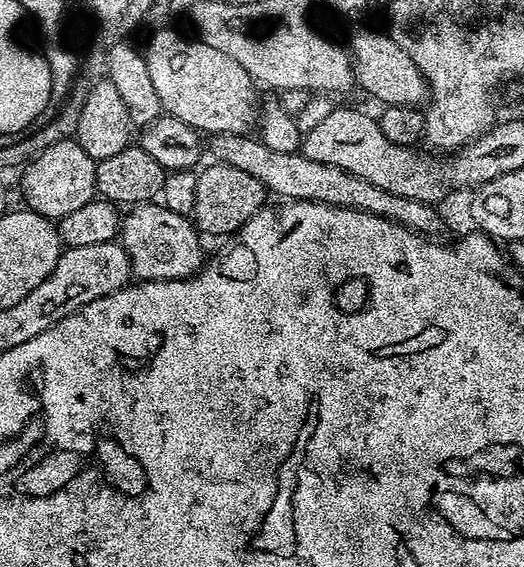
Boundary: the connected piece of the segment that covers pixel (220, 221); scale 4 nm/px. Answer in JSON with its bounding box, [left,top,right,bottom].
[192,162,266,236]

